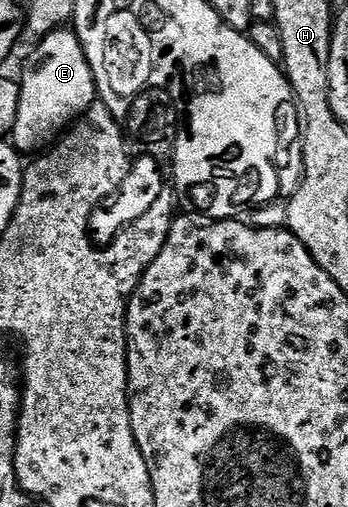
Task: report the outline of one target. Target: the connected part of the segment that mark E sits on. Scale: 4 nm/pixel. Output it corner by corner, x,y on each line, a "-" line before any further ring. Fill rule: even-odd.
62,27
47,34
24,65
19,124
20,151
25,154
33,151
33,154
37,154
48,149
98,100
97,78
76,31

